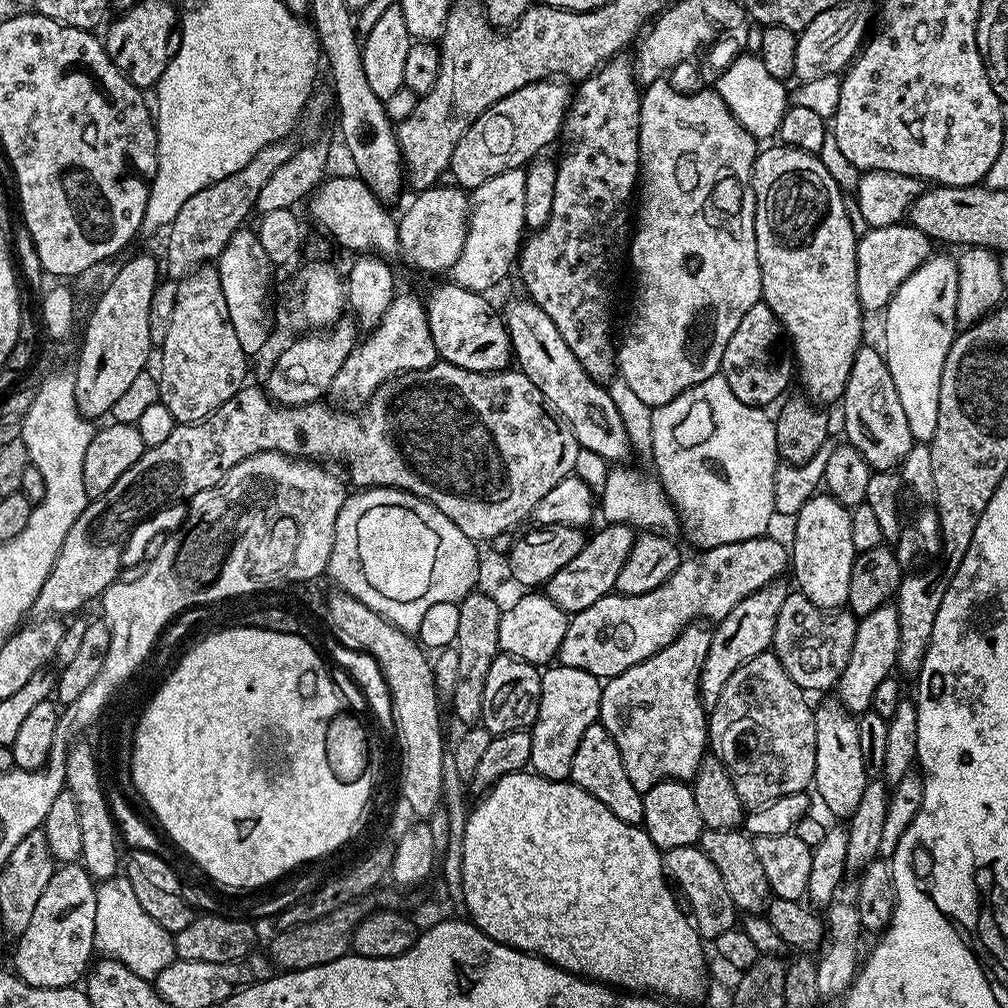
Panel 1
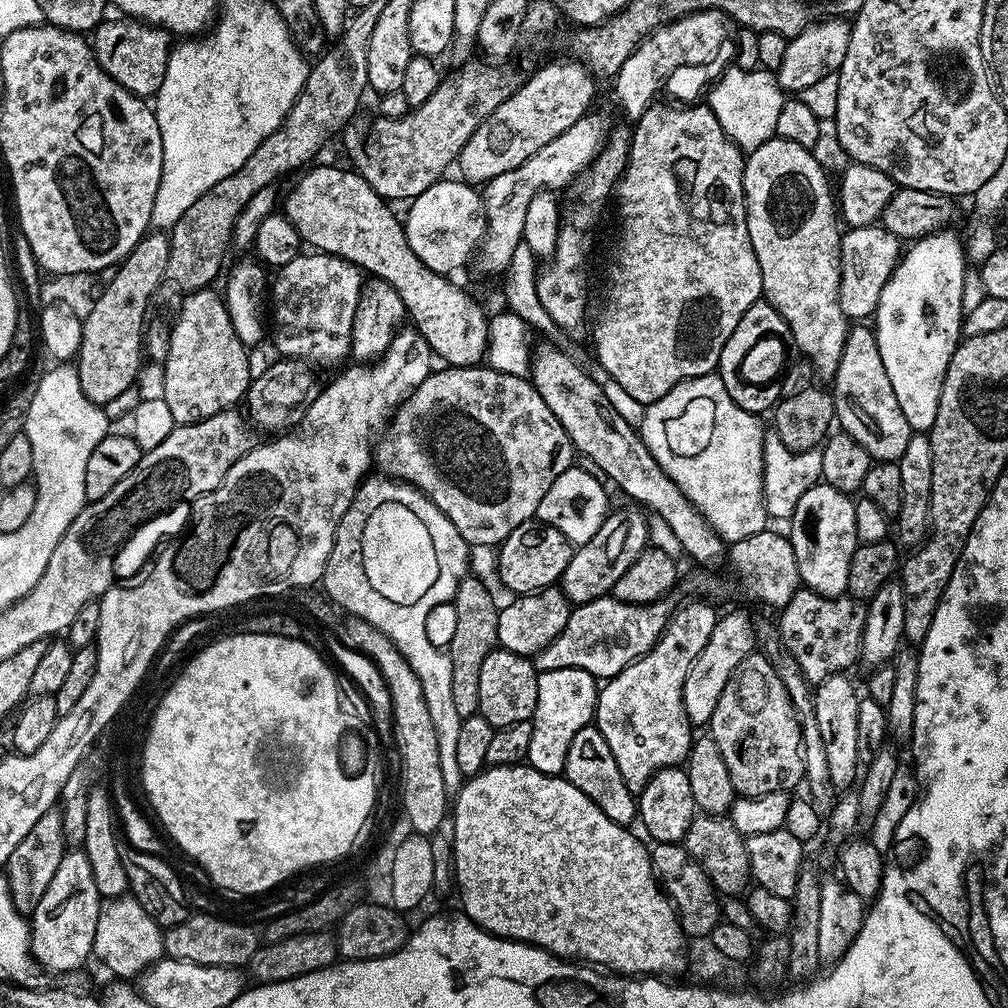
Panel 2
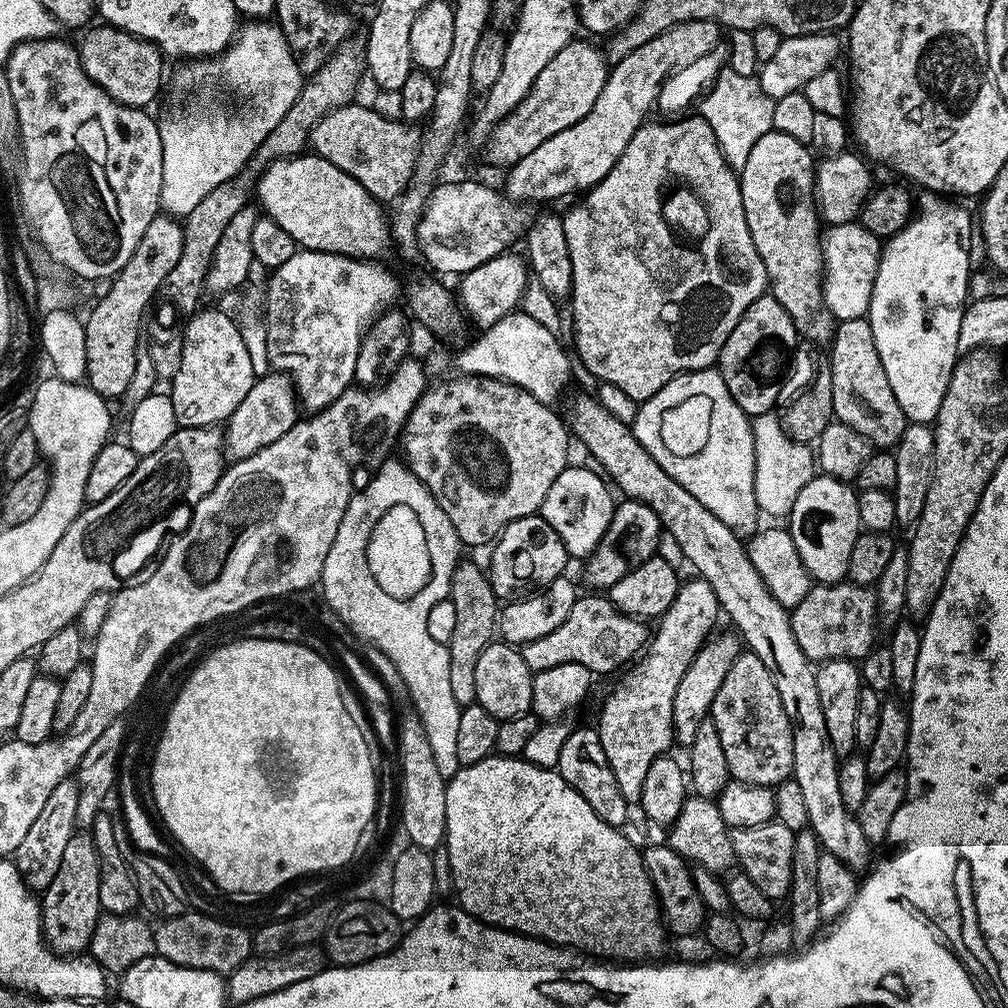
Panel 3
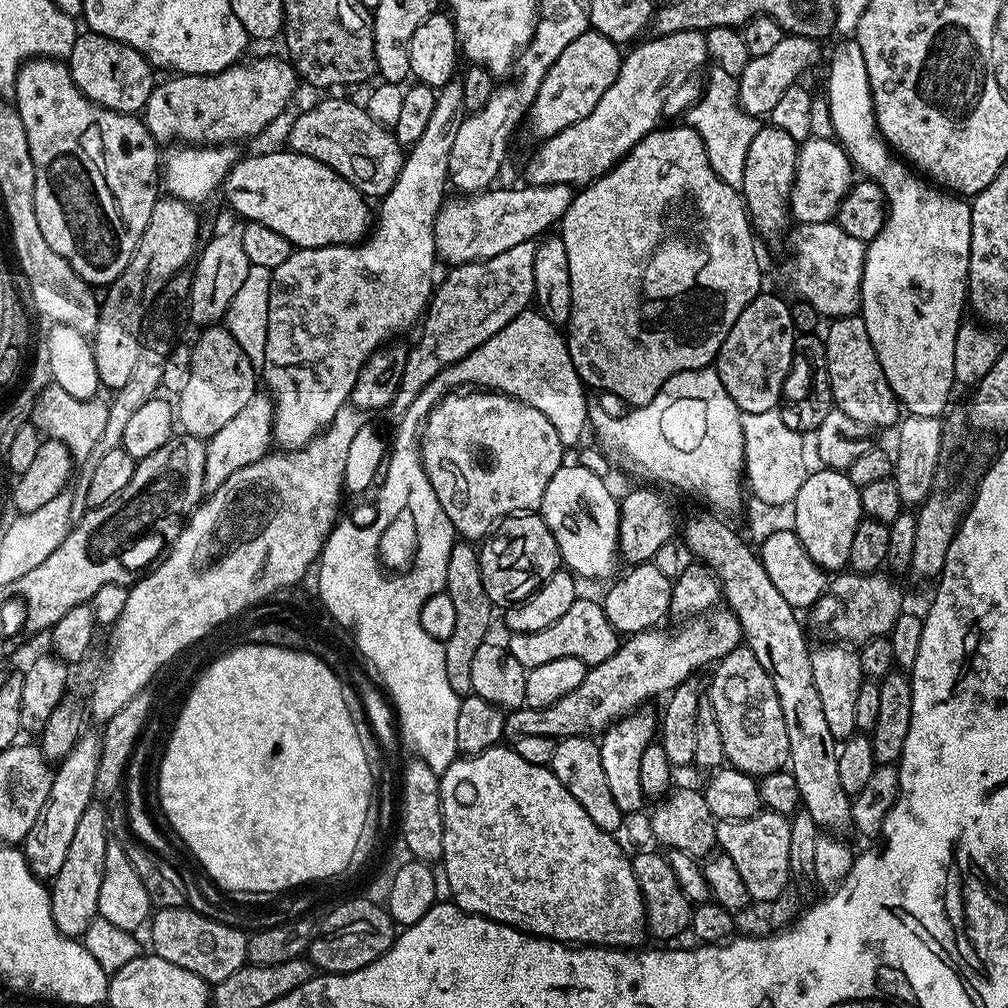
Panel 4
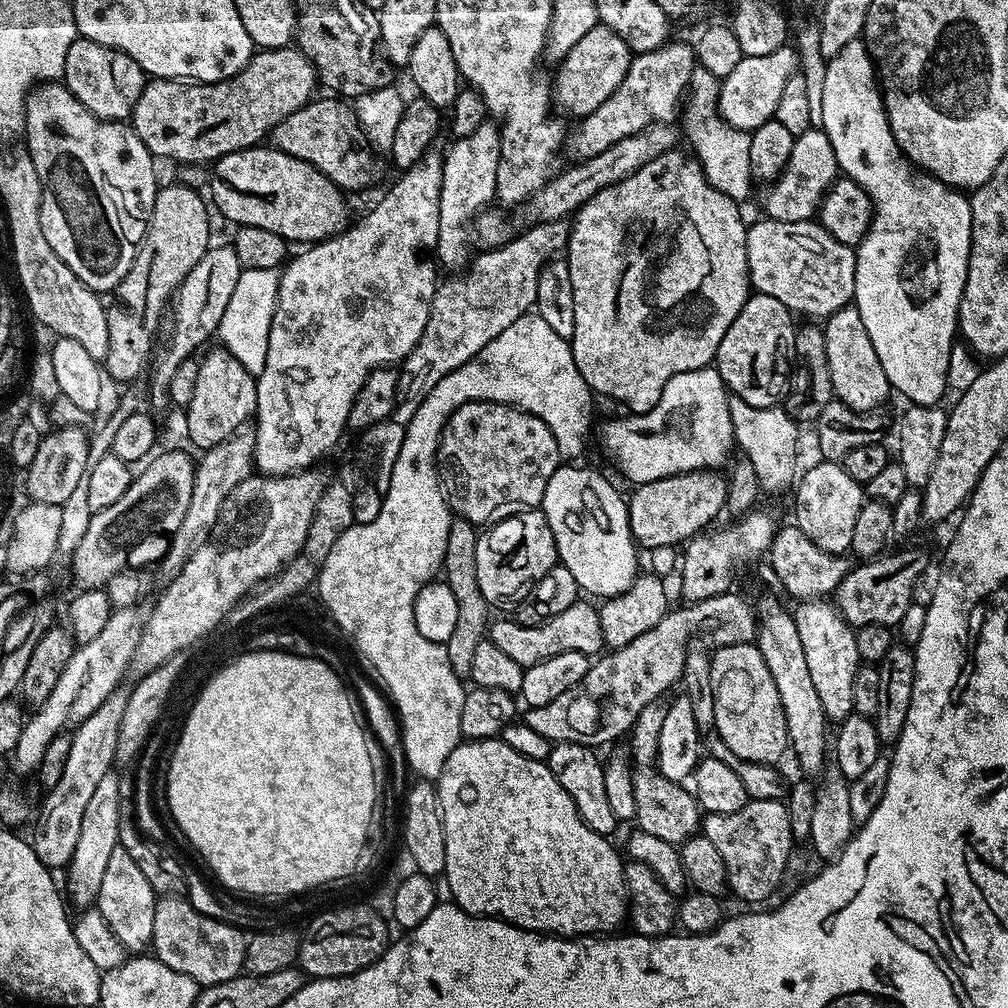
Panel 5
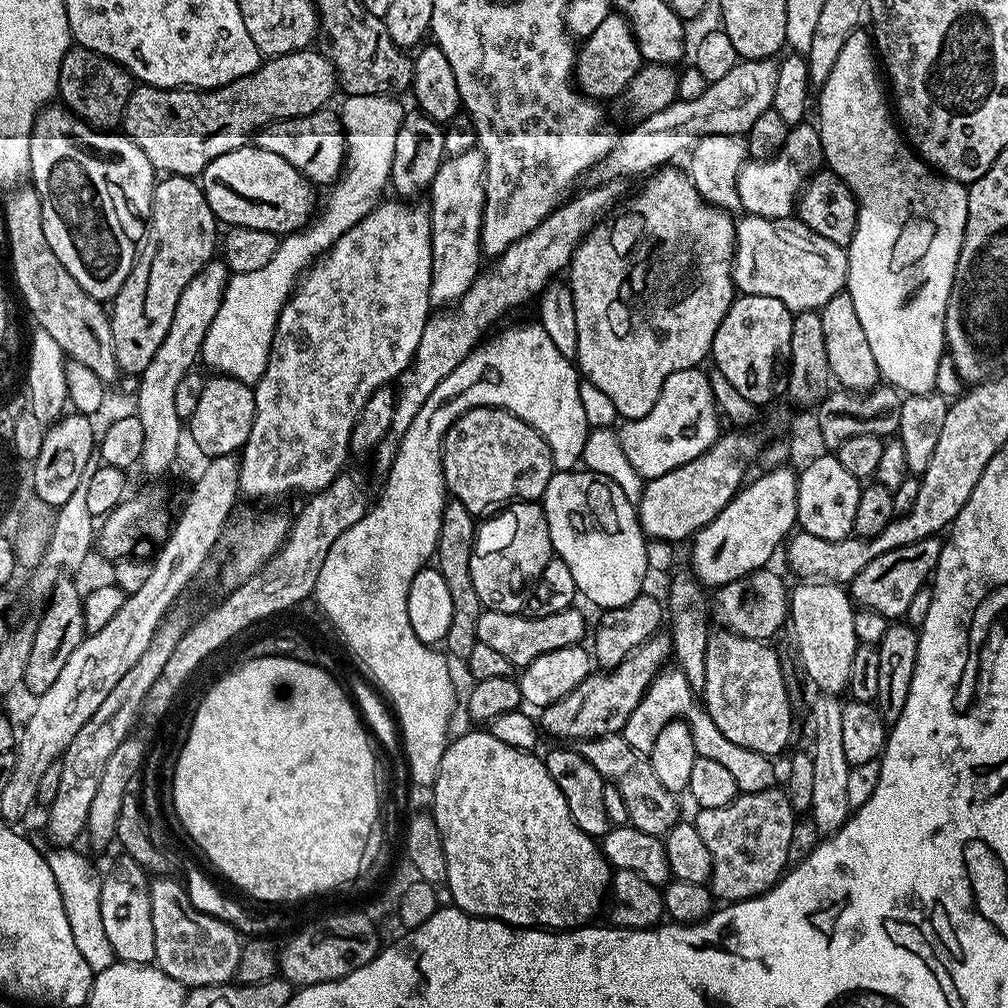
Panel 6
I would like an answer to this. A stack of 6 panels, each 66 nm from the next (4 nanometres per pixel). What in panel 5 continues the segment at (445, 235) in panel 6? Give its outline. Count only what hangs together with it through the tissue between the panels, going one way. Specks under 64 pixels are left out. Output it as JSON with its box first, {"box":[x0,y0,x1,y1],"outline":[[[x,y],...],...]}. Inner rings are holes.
{"box":[435,122,500,270],"outline":[[[486,122],[461,140],[451,141],[452,149],[443,153],[442,190],[438,214],[438,242],[435,259],[441,265],[463,270],[470,263],[468,243],[474,240],[474,221],[486,206],[496,200],[498,162],[500,161],[500,129],[495,123]]]}

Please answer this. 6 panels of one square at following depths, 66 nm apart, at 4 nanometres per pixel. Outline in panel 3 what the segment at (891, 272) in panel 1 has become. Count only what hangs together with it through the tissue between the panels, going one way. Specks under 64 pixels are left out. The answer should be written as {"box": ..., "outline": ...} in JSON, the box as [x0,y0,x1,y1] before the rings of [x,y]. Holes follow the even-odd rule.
{"box":[822,222,881,321],"outline":[[[858,222],[834,224],[823,233],[822,287],[824,301],[830,314],[837,321],[867,317],[870,298],[874,290],[874,278],[878,274],[880,265],[881,251],[881,237],[875,236]]]}

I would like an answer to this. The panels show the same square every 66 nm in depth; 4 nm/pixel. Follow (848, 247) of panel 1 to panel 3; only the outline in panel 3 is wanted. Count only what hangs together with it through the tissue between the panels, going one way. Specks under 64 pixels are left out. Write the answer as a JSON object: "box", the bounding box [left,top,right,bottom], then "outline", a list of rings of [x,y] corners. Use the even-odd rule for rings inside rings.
{"box":[738,131,837,345],"outline":[[[770,131],[762,135],[743,169],[738,172],[742,206],[746,210],[746,226],[750,226],[750,238],[754,238],[754,246],[766,266],[766,274],[770,281],[770,294],[790,314],[797,333],[816,344],[827,345],[836,331],[837,321],[830,314],[824,301],[822,287],[823,253],[822,253],[822,221],[820,213],[814,210],[810,193],[814,188],[814,159],[809,145],[798,142],[798,138],[790,138],[790,134]]]}

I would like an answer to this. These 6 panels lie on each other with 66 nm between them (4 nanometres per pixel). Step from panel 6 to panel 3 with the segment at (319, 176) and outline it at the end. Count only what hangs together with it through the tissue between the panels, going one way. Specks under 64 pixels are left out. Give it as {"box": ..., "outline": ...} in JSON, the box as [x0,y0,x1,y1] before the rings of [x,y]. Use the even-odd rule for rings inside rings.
{"box":[310,102,421,202],"outline":[[[353,102],[319,120],[310,137],[310,148],[315,155],[329,160],[338,166],[338,170],[346,170],[346,174],[362,182],[375,200],[395,202],[403,196],[416,175],[421,139],[419,127],[409,126],[399,119],[378,114],[370,106],[364,105],[363,108],[360,102]]]}

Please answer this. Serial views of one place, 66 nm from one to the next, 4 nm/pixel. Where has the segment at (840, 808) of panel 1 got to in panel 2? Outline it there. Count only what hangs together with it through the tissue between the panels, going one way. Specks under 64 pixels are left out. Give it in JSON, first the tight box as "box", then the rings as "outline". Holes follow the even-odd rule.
{"box":[812,675,861,789],"outline":[[[851,675],[831,676],[815,685],[812,698],[812,709],[818,722],[818,734],[822,734],[822,747],[826,750],[826,766],[828,767],[828,783],[833,789],[851,789],[858,780],[858,710],[861,693],[856,693],[852,685]]]}

